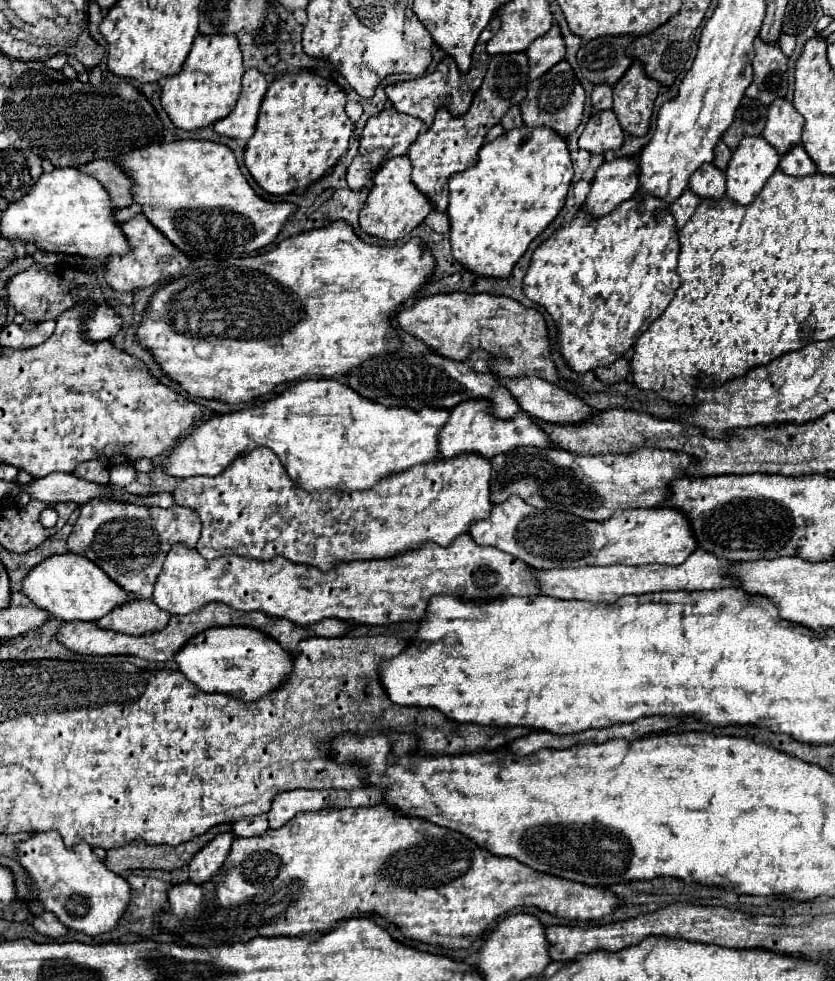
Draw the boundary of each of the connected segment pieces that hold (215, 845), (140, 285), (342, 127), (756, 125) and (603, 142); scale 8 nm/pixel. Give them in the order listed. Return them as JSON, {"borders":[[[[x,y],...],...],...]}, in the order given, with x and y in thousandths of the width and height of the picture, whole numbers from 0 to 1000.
{"borders":[[[[266,849],[266,851],[256,853],[244,865],[240,865],[230,874],[228,884],[225,884],[228,898],[232,898],[232,900],[249,898],[271,878],[273,867],[278,863],[278,855],[280,855],[280,849]]],[[[170,217],[144,227],[144,231],[149,233],[149,240],[151,240],[158,256],[146,262],[132,260],[125,268],[125,272],[127,272],[125,284],[137,297],[153,299],[153,297],[163,297],[163,295],[172,295],[172,293],[180,293],[187,288],[204,286],[206,282],[216,280],[228,270],[228,264],[216,254],[211,254],[206,248],[201,248],[201,244]]],[[[340,74],[316,97],[307,134],[295,148],[292,166],[307,187],[323,199],[359,197],[383,185],[417,154],[424,125],[412,113],[414,95],[398,83],[371,74]]],[[[891,99],[886,109],[884,109],[884,113],[881,113],[881,123],[867,136],[865,144],[879,154],[884,150],[886,142],[901,140],[901,138],[913,138],[917,119],[920,119],[917,107],[913,107],[908,101]]],[[[719,113],[707,119],[702,125],[702,131],[695,138],[695,152],[702,152],[704,156],[726,156],[726,154],[740,154],[747,144],[747,134],[735,117],[735,113]]]]}

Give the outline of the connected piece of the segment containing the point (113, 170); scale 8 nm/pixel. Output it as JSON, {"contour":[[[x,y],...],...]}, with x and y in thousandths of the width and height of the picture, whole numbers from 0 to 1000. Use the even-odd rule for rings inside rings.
{"contour":[[[113,162],[113,164],[103,166],[103,168],[96,168],[93,172],[101,174],[103,178],[110,178],[120,187],[125,187],[137,211],[153,211],[158,207],[158,199],[156,199],[158,185],[141,170],[141,166],[125,164],[125,162]]]}

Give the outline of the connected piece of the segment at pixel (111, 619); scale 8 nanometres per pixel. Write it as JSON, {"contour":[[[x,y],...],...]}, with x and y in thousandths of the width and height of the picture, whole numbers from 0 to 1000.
{"contour":[[[158,611],[158,615],[151,615],[149,619],[139,619],[134,627],[125,627],[125,631],[117,631],[115,637],[122,641],[144,643],[151,647],[172,647],[182,643],[192,643],[201,637],[204,627],[196,625],[192,619],[187,619],[180,611]]]}

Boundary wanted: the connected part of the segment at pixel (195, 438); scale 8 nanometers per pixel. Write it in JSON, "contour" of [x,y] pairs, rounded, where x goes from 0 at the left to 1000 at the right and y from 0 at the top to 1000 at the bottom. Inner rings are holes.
{"contour":[[[388,384],[369,386],[369,388],[357,388],[354,392],[345,394],[343,399],[326,405],[323,409],[316,409],[287,419],[251,425],[247,431],[230,437],[204,460],[204,464],[196,466],[194,476],[196,476],[196,482],[213,488],[232,486],[232,484],[259,486],[283,468],[283,464],[292,464],[295,458],[321,456],[333,464],[347,488],[366,501],[443,498],[446,494],[450,494],[453,490],[457,490],[469,482],[486,480],[493,474],[503,474],[522,468],[525,466],[522,445],[527,435],[534,431],[537,423],[539,421],[532,417],[503,417],[498,421],[486,415],[460,415],[455,411],[431,405],[426,399],[417,397],[412,390],[405,390],[400,386],[388,386]]]}

